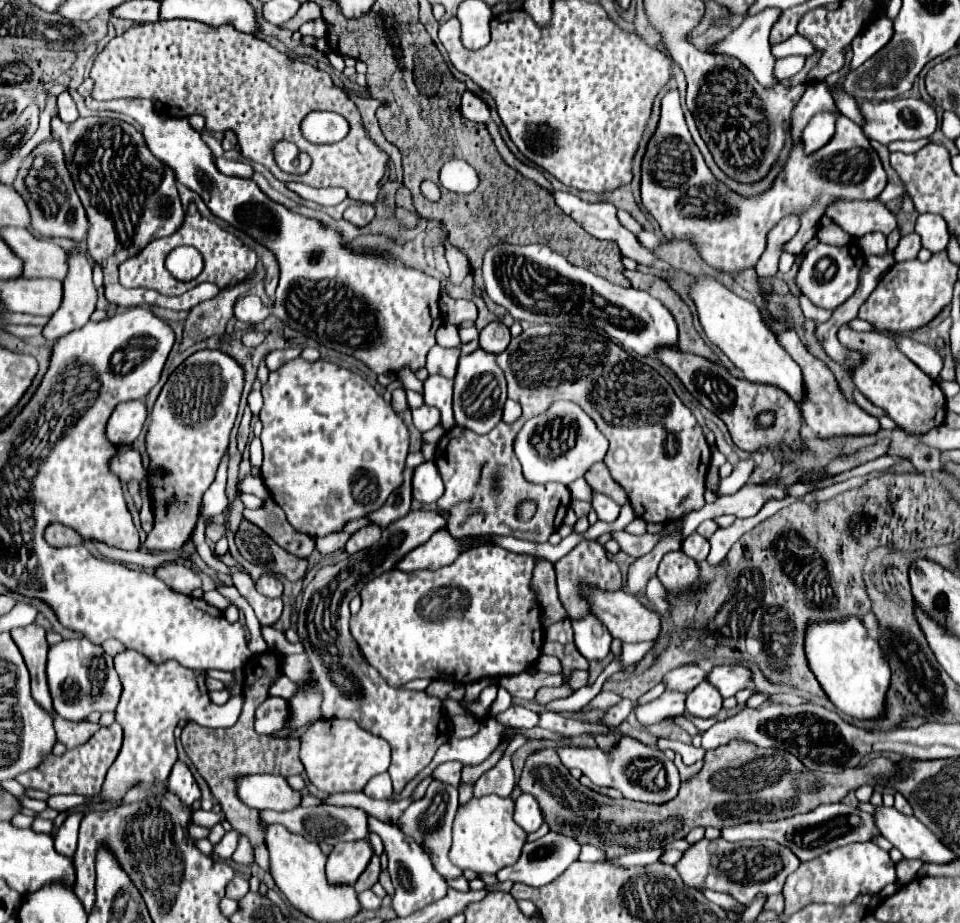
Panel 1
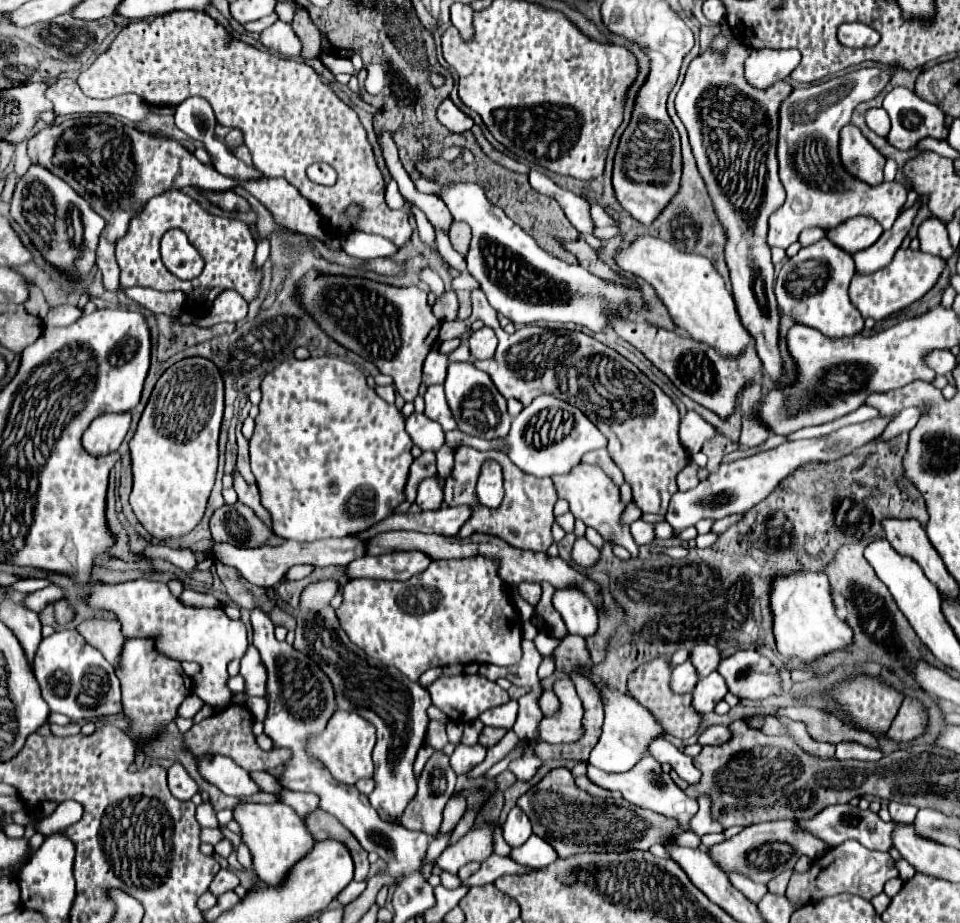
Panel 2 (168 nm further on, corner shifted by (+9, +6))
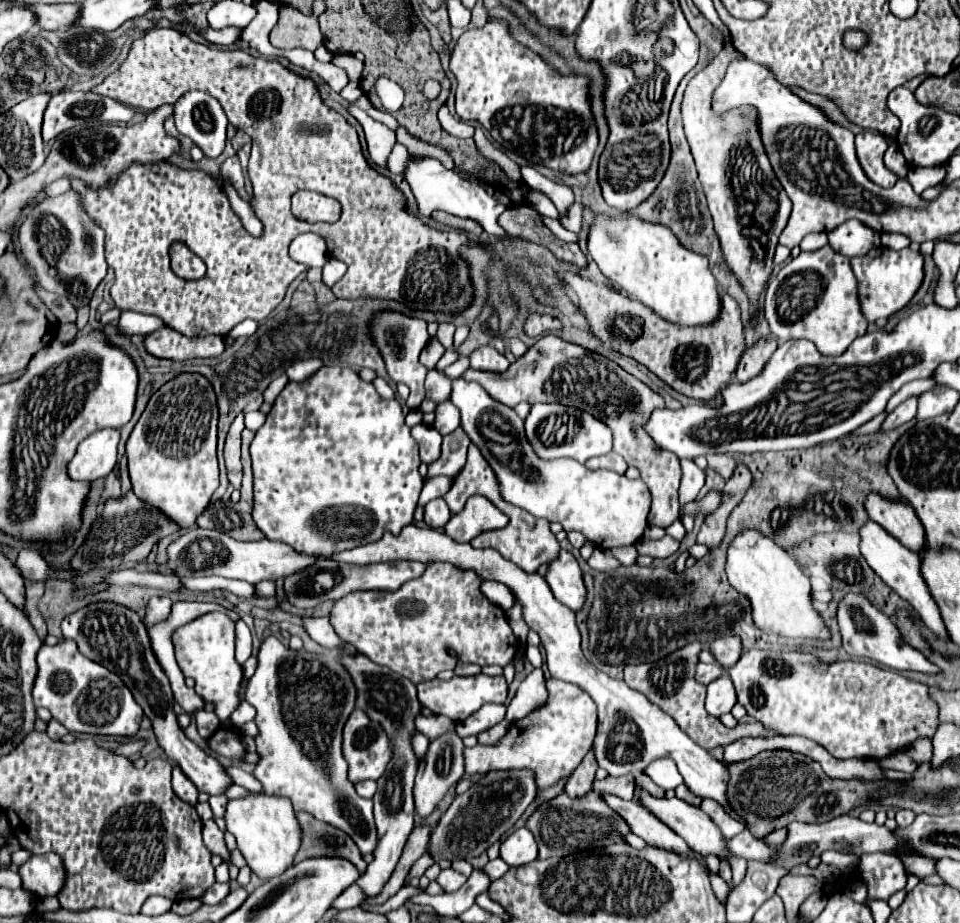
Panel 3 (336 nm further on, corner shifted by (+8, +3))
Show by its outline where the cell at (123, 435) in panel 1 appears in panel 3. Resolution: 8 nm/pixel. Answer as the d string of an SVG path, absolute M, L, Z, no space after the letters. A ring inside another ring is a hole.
M101 429L89 435L77 447L77 455L69 461L69 477L75 481L97 481L107 477L117 463L117 429Z

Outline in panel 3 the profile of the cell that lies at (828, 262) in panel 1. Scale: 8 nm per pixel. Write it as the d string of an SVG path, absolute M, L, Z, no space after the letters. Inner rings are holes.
M829 245L813 251L801 253L799 257L791 259L783 265L783 269L771 277L767 295L765 295L765 319L769 323L771 333L783 343L789 339L809 339L817 345L823 355L841 355L847 347L867 331L867 321L861 313L859 293L857 293L857 279L851 271L849 257L833 251Z

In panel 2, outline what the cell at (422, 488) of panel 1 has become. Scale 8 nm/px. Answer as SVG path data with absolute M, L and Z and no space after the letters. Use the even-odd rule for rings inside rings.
M426 478L418 484L418 496L416 504L422 510L436 510L442 504L442 488L434 478Z

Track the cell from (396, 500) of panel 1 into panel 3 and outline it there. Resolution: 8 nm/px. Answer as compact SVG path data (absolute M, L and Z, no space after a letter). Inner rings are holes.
M457 427L453 433L443 437L443 453L441 457L429 465L429 477L437 477L437 475L447 475L447 477L455 477L465 461L467 461L467 447L469 447L469 437L467 433Z

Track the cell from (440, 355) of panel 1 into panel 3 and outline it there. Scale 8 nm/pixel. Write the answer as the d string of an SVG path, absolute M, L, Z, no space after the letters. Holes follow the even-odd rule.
M431 369L425 379L425 395L427 399L441 403L451 397L451 381L437 369Z

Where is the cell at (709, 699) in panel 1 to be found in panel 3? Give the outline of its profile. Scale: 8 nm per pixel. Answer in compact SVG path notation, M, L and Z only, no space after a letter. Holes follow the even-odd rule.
M727 673L721 679L707 685L705 709L713 717L721 717L723 713L729 713L735 703L737 703L737 693L735 693L735 687L733 687L731 679L727 677Z

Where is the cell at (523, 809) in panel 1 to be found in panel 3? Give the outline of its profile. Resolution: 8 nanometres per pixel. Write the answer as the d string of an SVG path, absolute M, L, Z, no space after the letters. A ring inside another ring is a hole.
M521 827L509 833L501 843L501 859L509 867L521 867L537 859L537 843L533 835Z

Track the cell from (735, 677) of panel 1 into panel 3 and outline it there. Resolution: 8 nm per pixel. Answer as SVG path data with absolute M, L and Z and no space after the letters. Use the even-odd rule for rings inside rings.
M751 649L727 669L739 703L765 729L779 735L801 735L825 747L837 759L885 759L911 747L917 739L933 739L939 727L939 707L929 697L929 687L889 669L861 661L825 663L811 653Z

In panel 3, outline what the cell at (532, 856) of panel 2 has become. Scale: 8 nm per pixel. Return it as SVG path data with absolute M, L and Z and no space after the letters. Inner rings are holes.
M499 857L499 859L495 859L495 861L489 861L485 867L483 867L483 873L487 873L487 877L491 879L491 881L497 881L497 879L501 879L505 873L507 873L507 863Z

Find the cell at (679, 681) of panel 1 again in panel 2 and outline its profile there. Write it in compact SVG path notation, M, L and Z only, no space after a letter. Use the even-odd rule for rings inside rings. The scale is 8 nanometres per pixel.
M698 644L690 650L690 662L696 668L696 674L700 678L708 676L712 670L716 670L718 662L720 662L720 652L716 646L710 644Z

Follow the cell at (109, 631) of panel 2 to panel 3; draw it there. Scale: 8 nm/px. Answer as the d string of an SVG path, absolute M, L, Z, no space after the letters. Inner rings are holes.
M97 601L67 615L61 623L61 631L65 639L73 639L77 643L85 657L105 665L123 679L123 683L133 691L135 701L151 719L161 749L183 769L183 773L195 783L199 791L207 795L221 795L231 785L231 777L225 773L221 763L207 755L191 739L187 739L183 729L179 727L177 715L173 711L173 693L169 687L169 679L165 677L161 665L157 665L153 649L149 649L149 633L143 619L133 609L111 601Z

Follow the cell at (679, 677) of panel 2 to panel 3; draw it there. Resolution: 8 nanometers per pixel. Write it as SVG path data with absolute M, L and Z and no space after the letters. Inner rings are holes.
M699 663L697 665L697 681L701 681L703 685L709 685L711 681L715 681L717 677L721 677L725 673L725 667L713 663L713 665L705 665L705 663Z

